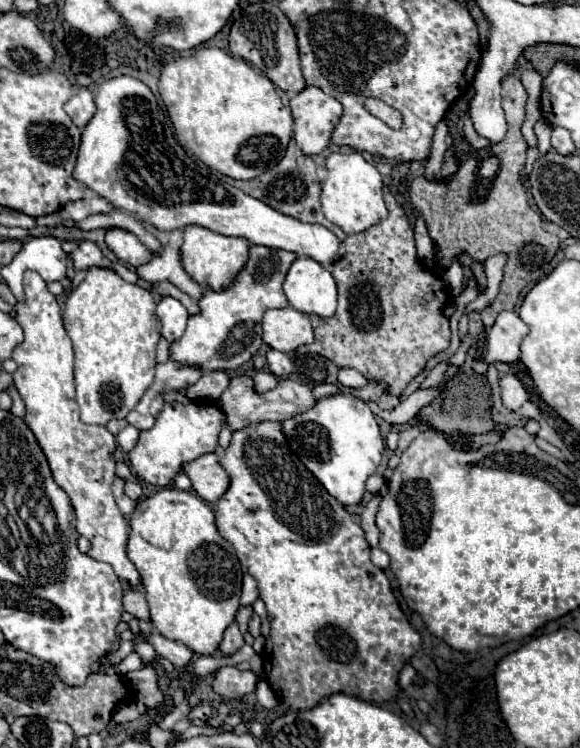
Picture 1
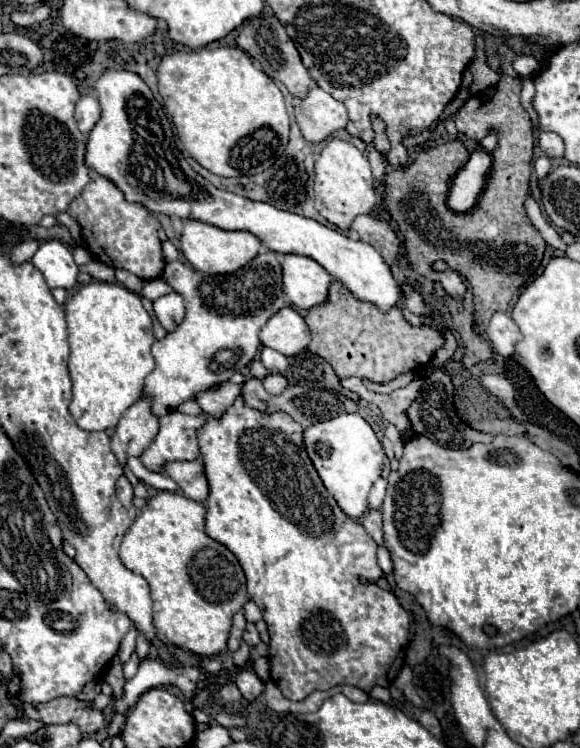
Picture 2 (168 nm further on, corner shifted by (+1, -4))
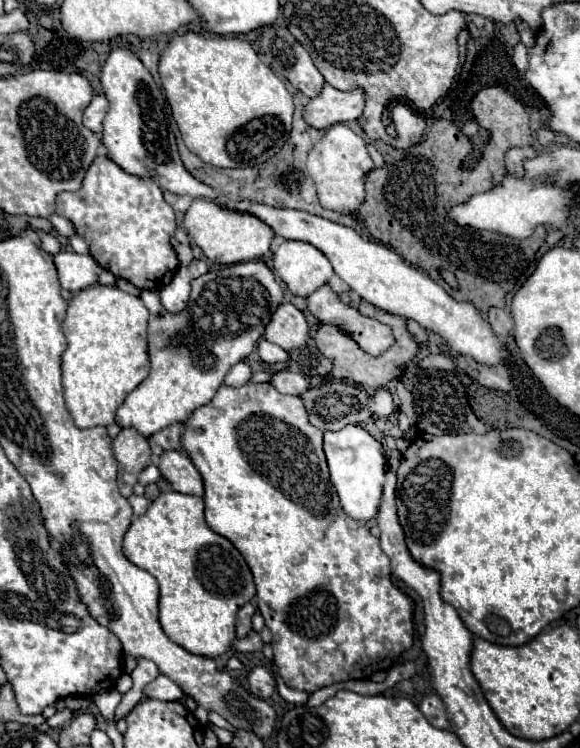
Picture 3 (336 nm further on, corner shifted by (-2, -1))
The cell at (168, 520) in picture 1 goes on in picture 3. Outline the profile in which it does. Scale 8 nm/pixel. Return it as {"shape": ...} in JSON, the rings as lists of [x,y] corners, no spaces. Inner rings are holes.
{"shape":[[[161,493],[145,515],[133,519],[123,537],[123,555],[159,581],[159,623],[165,635],[189,653],[219,657],[235,641],[237,611],[255,597],[255,585],[243,555],[207,527],[203,509],[203,497]]]}

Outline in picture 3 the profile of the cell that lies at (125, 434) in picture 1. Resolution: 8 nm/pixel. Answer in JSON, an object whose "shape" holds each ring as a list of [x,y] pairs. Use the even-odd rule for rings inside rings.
{"shape":[[[149,463],[141,473],[139,473],[139,483],[141,485],[149,485],[149,483],[157,483],[161,479],[161,471],[155,463]]]}

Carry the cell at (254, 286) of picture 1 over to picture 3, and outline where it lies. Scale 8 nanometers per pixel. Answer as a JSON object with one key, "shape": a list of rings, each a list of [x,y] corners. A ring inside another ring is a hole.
{"shape":[[[253,259],[247,263],[211,269],[209,273],[195,277],[189,305],[181,313],[175,313],[175,315],[167,313],[161,307],[157,295],[151,291],[143,291],[141,299],[151,313],[151,319],[149,319],[151,375],[127,395],[125,403],[117,411],[117,423],[121,427],[135,427],[141,435],[149,437],[169,427],[171,423],[187,421],[197,407],[213,399],[217,389],[223,385],[223,377],[229,373],[229,369],[235,363],[243,361],[247,355],[251,355],[253,349],[257,347],[271,315],[283,303],[283,289],[277,283],[275,273],[267,267],[267,263],[261,259]]]}

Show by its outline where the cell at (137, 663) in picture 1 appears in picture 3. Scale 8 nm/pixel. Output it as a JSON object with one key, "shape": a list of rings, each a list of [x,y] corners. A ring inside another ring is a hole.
{"shape":[[[63,709],[63,711],[57,711],[53,717],[49,717],[49,719],[47,719],[47,725],[53,727],[53,729],[61,729],[61,727],[63,727],[65,723],[69,723],[73,717],[75,717],[73,711]]]}

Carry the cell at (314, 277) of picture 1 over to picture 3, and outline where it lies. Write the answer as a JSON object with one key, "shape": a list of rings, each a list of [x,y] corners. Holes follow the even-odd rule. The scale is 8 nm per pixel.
{"shape":[[[283,241],[273,255],[273,267],[297,297],[309,297],[335,273],[327,257],[303,241]]]}

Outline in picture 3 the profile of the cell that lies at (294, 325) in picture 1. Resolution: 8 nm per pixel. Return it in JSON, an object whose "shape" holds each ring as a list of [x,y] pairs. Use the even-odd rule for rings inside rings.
{"shape":[[[281,303],[265,329],[265,339],[283,347],[285,351],[303,347],[309,339],[309,325],[305,315],[295,305]]]}

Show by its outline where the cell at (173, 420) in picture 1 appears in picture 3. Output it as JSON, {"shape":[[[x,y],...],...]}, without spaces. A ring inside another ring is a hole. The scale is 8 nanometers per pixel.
{"shape":[[[173,423],[149,437],[149,445],[155,457],[159,457],[163,451],[175,449],[175,451],[185,451],[181,445],[181,435],[185,431],[185,423]]]}

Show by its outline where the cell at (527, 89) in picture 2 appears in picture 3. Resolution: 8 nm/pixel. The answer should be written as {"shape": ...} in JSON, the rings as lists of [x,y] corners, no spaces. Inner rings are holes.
{"shape":[[[523,43],[515,45],[515,49],[513,49],[513,65],[517,67],[519,73],[527,71],[527,49],[523,47]]]}

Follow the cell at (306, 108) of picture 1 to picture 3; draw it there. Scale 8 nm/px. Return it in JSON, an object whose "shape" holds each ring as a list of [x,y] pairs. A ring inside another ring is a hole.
{"shape":[[[323,85],[321,93],[303,107],[303,119],[315,129],[327,129],[335,123],[355,121],[363,113],[363,91],[343,93],[331,85]]]}

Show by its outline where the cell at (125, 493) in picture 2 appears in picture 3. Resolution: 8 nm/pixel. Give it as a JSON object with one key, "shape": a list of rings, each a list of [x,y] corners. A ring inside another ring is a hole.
{"shape":[[[125,427],[113,439],[113,451],[119,463],[119,491],[123,497],[129,497],[133,493],[133,485],[137,483],[139,471],[151,463],[149,441],[133,427]]]}

